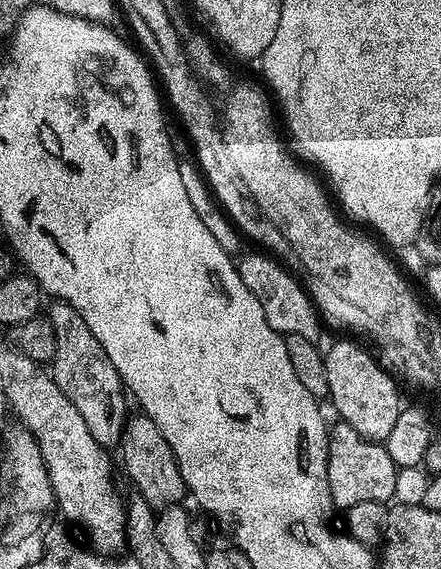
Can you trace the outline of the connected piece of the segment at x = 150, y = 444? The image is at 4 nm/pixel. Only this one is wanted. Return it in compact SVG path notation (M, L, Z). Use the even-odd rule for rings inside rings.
M143 413L130 414L125 421L125 434L121 436L119 452L121 459L125 462L125 471L133 482L136 494L141 495L153 506L160 509L170 505L177 505L182 502L181 495L186 494L185 482L181 476L179 465L171 453L171 445L155 429L155 421Z

